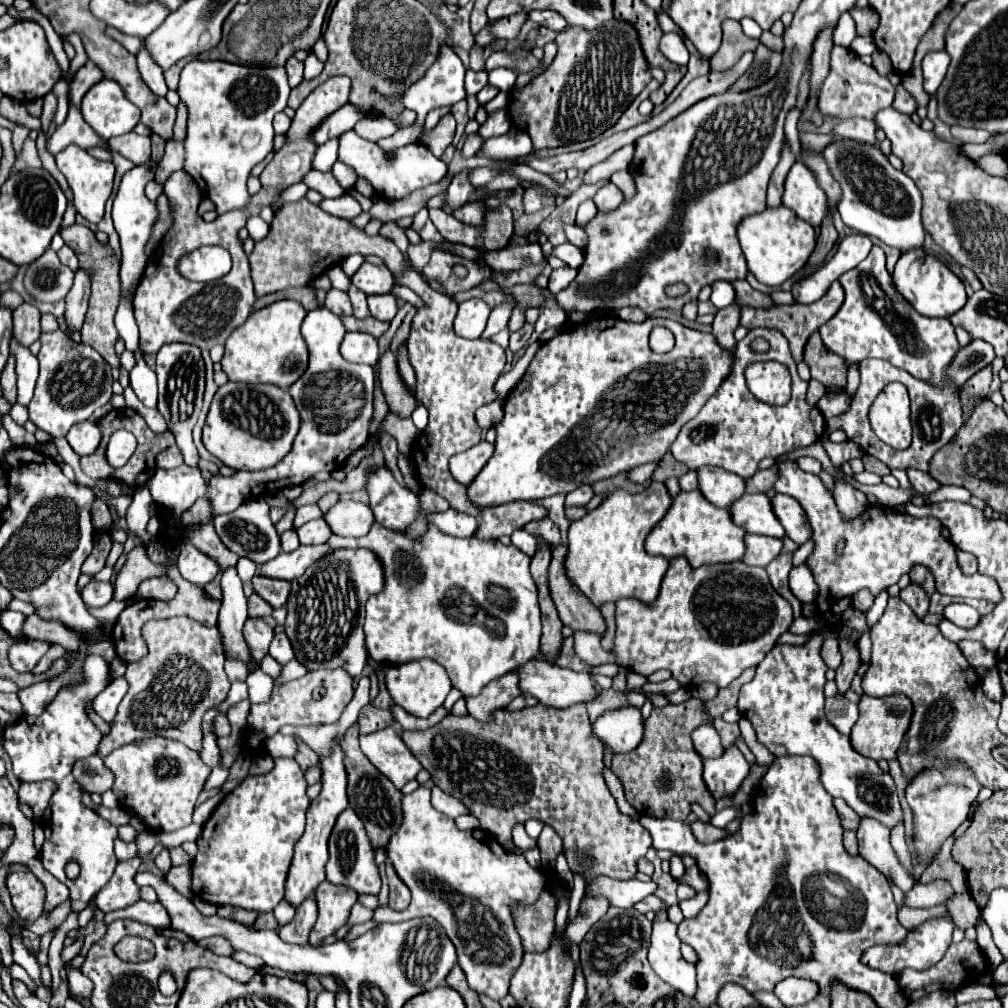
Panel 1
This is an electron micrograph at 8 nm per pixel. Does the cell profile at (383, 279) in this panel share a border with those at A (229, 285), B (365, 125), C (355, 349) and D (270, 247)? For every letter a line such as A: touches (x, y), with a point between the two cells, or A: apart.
A: apart
B: apart
C: apart
D: touches (391, 273)

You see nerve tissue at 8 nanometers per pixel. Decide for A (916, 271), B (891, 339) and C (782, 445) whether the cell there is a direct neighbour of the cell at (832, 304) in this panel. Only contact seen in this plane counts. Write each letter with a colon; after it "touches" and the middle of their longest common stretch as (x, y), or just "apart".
A: apart
B: touches (839, 308)
C: touches (783, 335)

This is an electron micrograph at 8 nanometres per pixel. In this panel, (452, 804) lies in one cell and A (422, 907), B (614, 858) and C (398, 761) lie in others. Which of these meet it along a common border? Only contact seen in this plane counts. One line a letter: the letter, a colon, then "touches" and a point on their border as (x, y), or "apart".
A: touches (436, 809)
B: touches (454, 797)
C: apart

